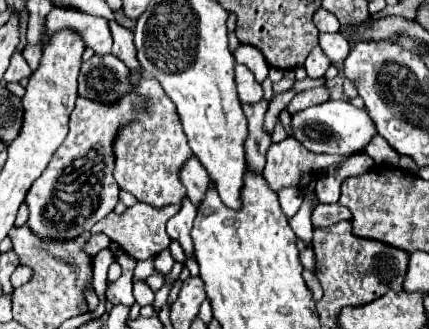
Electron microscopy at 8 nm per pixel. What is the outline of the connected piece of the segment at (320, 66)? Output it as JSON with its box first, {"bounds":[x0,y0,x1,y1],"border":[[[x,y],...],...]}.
{"bounds":[303,46,331,78],"border":[[[315,46],[315,48],[309,52],[309,56],[307,56],[307,60],[305,60],[303,66],[305,66],[309,78],[321,78],[321,76],[325,76],[327,68],[331,66],[331,62],[329,62],[329,58],[325,56],[325,52],[323,52],[319,46]]]}

